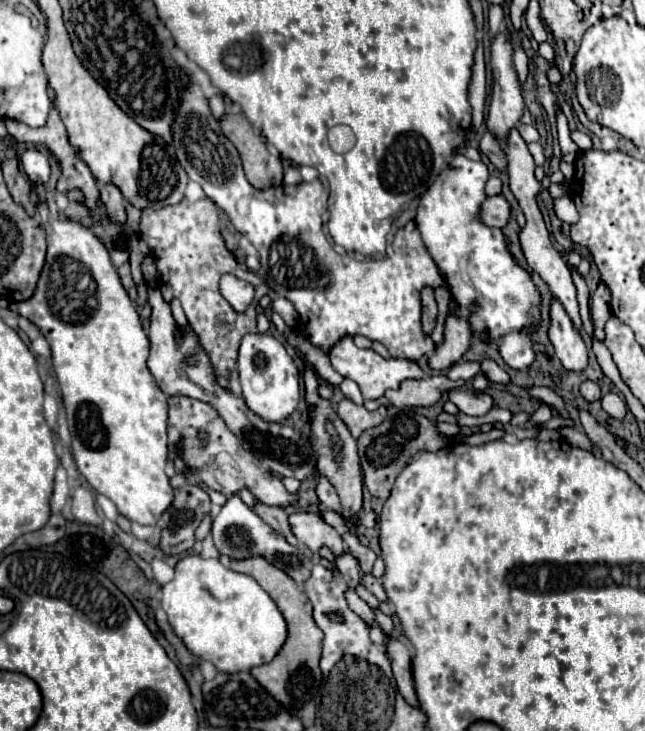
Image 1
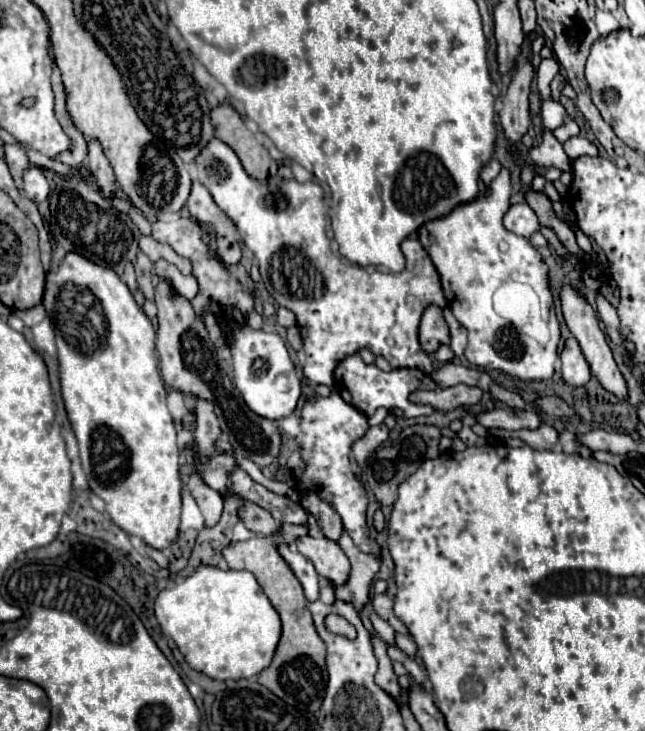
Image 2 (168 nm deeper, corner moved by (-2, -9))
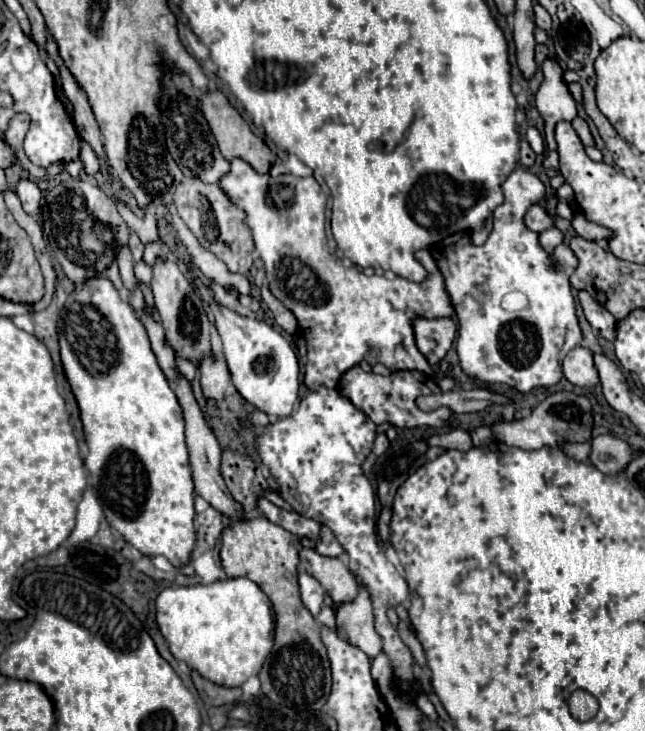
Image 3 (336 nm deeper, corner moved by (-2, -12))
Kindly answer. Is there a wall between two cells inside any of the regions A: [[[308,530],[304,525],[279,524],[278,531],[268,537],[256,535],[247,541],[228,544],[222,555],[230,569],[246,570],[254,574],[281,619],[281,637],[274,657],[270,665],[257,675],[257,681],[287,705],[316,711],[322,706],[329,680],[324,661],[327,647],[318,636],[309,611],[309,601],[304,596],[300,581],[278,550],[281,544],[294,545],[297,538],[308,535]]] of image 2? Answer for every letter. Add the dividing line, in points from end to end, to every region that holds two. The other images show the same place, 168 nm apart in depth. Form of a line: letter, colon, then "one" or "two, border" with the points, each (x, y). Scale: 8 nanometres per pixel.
A: one

